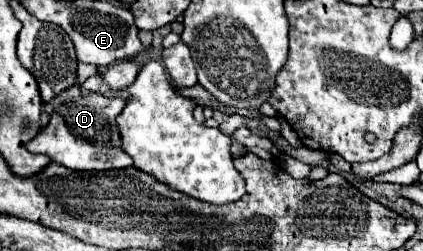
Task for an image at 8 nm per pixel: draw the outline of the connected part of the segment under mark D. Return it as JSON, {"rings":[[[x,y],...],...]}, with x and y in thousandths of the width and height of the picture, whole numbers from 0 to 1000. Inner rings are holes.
{"rings":[[[175,339],[165,355],[165,386],[147,394],[142,378],[142,394],[104,410],[104,442],[118,450],[118,482],[76,562],[66,562],[61,586],[66,602],[113,618],[128,649],[156,657],[175,681],[251,681],[307,665],[312,625],[288,602],[288,554],[274,498],[274,466],[288,434],[293,394],[236,386],[236,371],[208,371],[199,347]]]}

